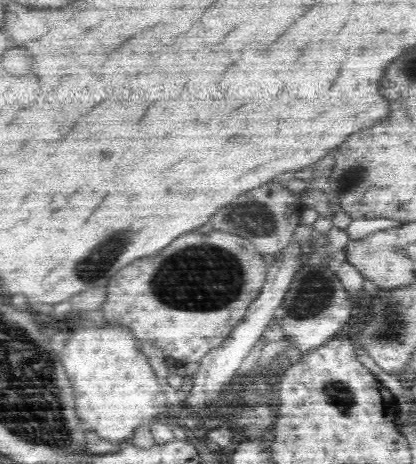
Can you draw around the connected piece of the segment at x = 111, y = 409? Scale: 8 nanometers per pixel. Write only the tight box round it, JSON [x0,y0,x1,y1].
[59,325,167,446]

